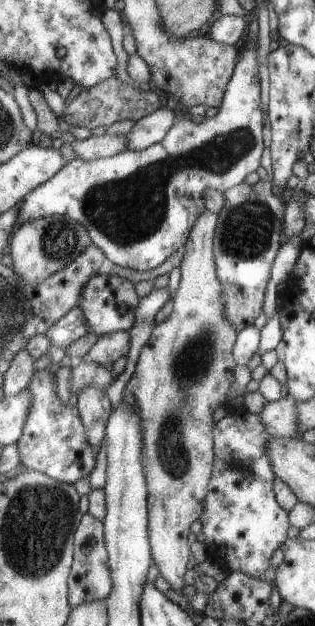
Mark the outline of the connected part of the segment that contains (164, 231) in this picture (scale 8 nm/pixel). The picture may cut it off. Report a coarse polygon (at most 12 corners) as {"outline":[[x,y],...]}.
{"outline":[[257,38],[218,112],[138,152],[65,163],[16,227],[82,224],[148,272],[258,168]]}

